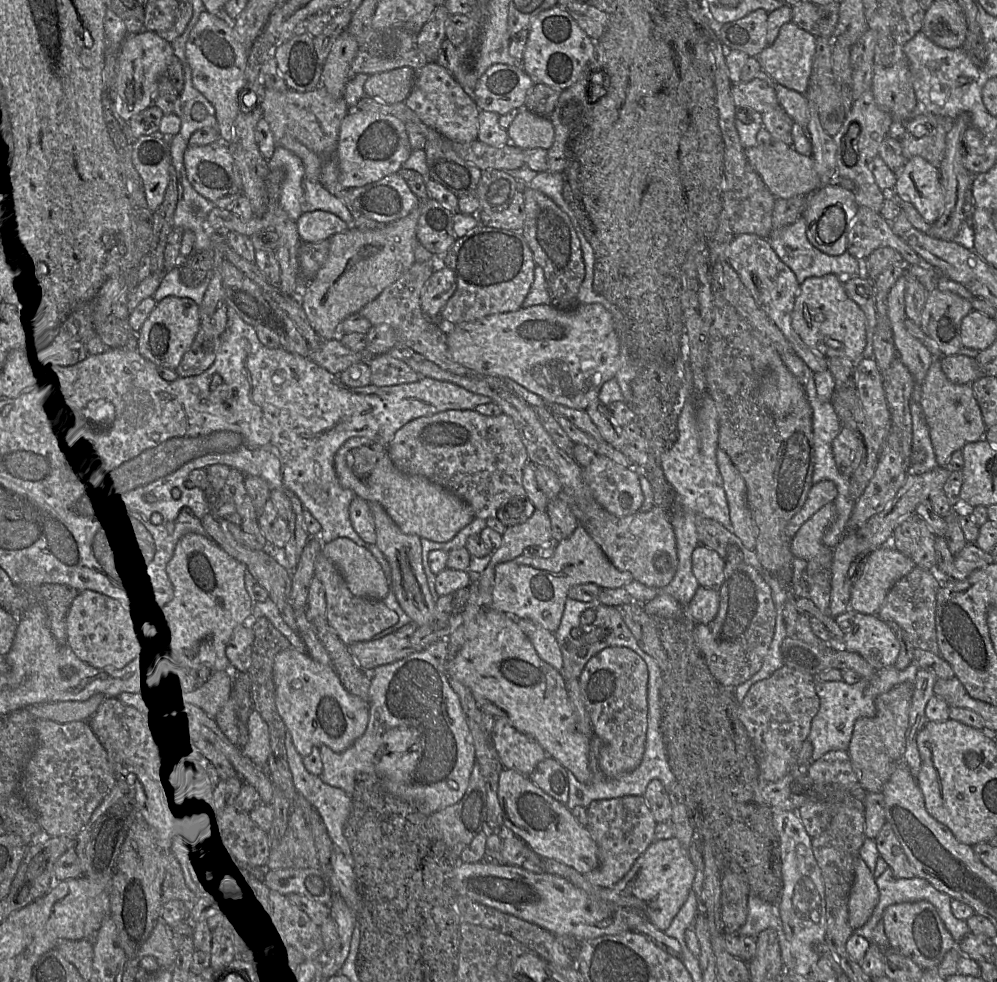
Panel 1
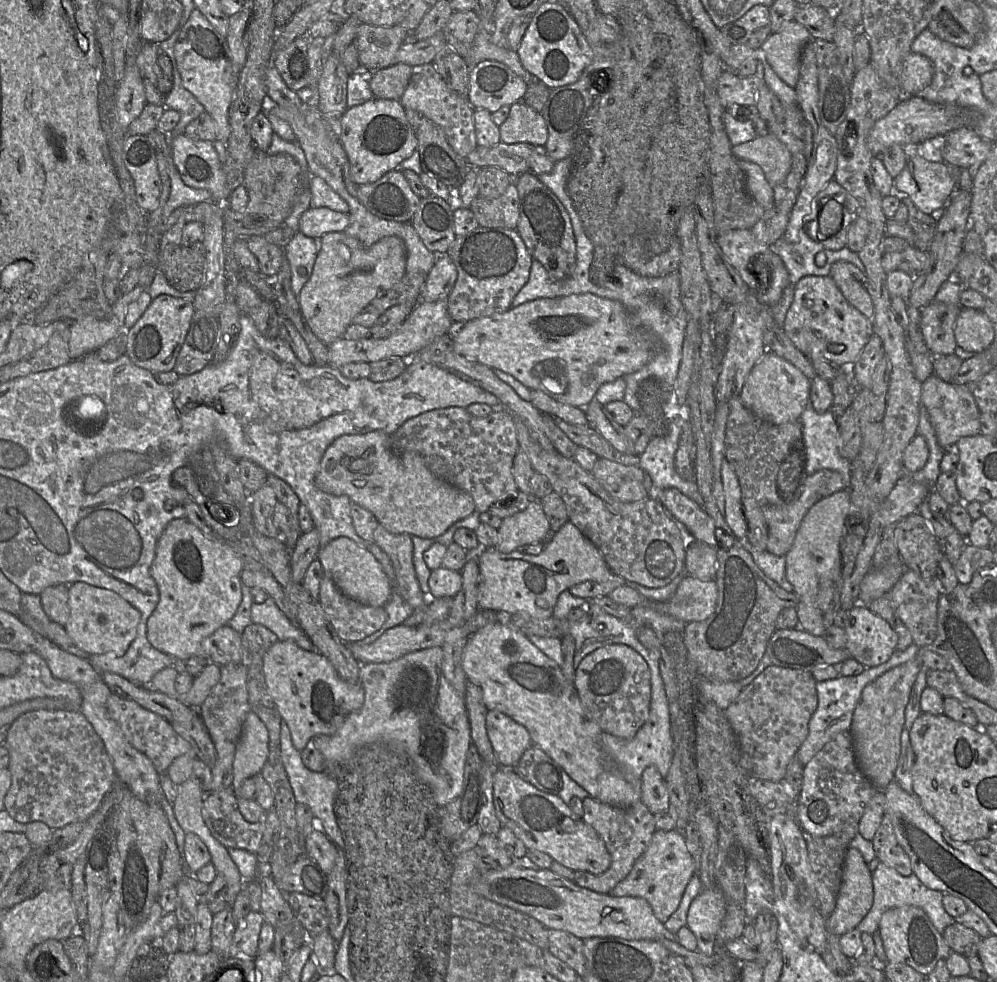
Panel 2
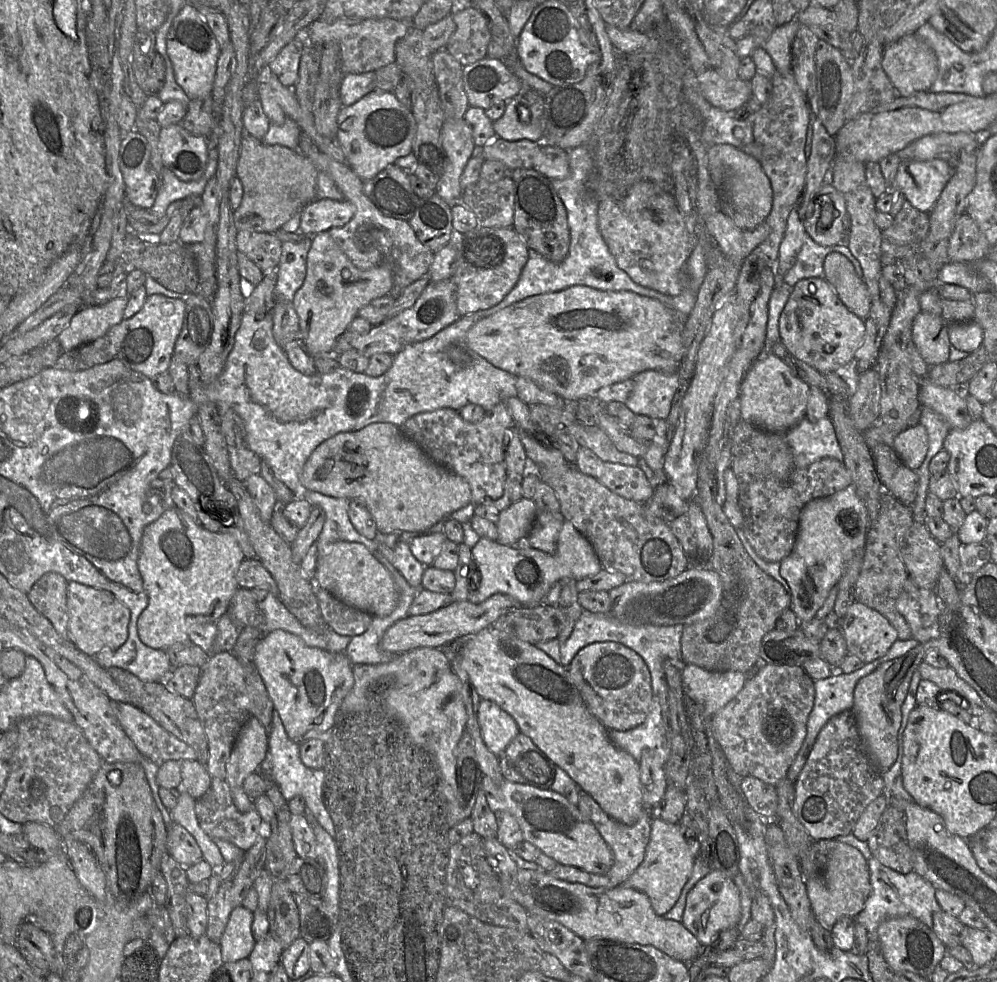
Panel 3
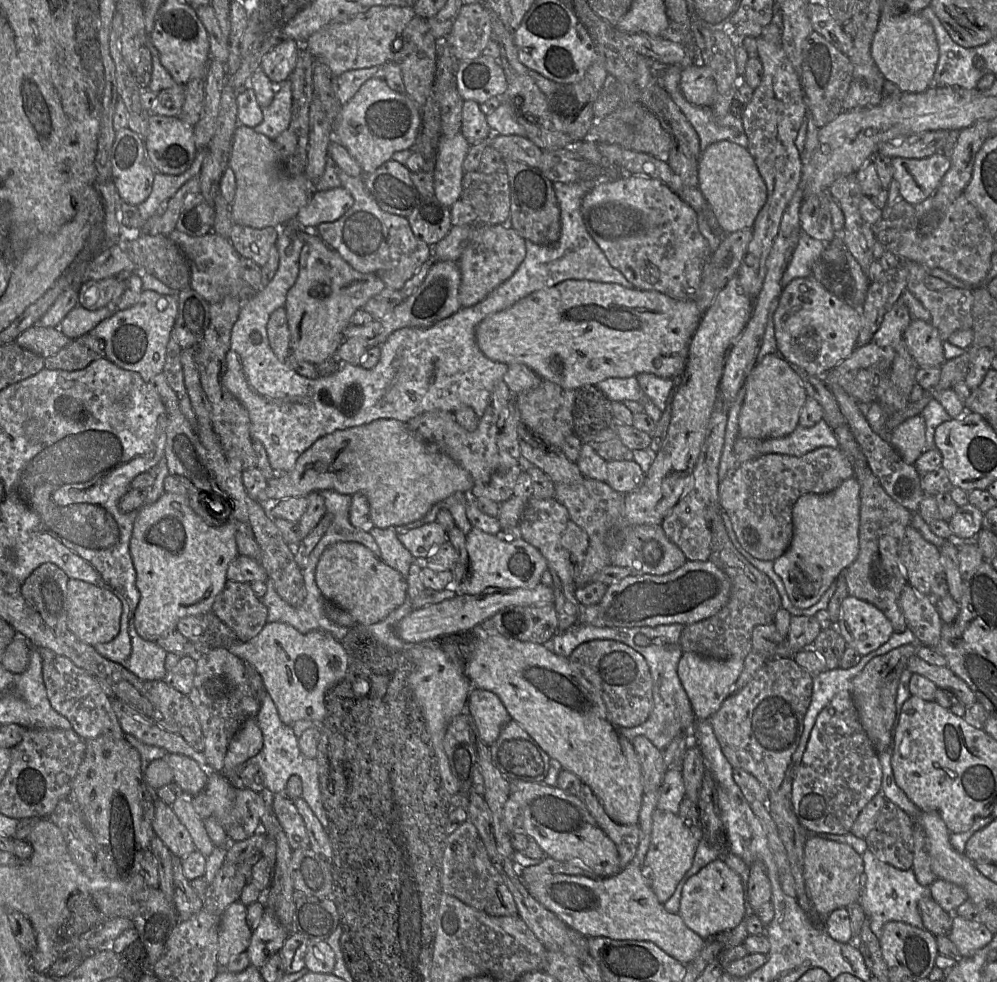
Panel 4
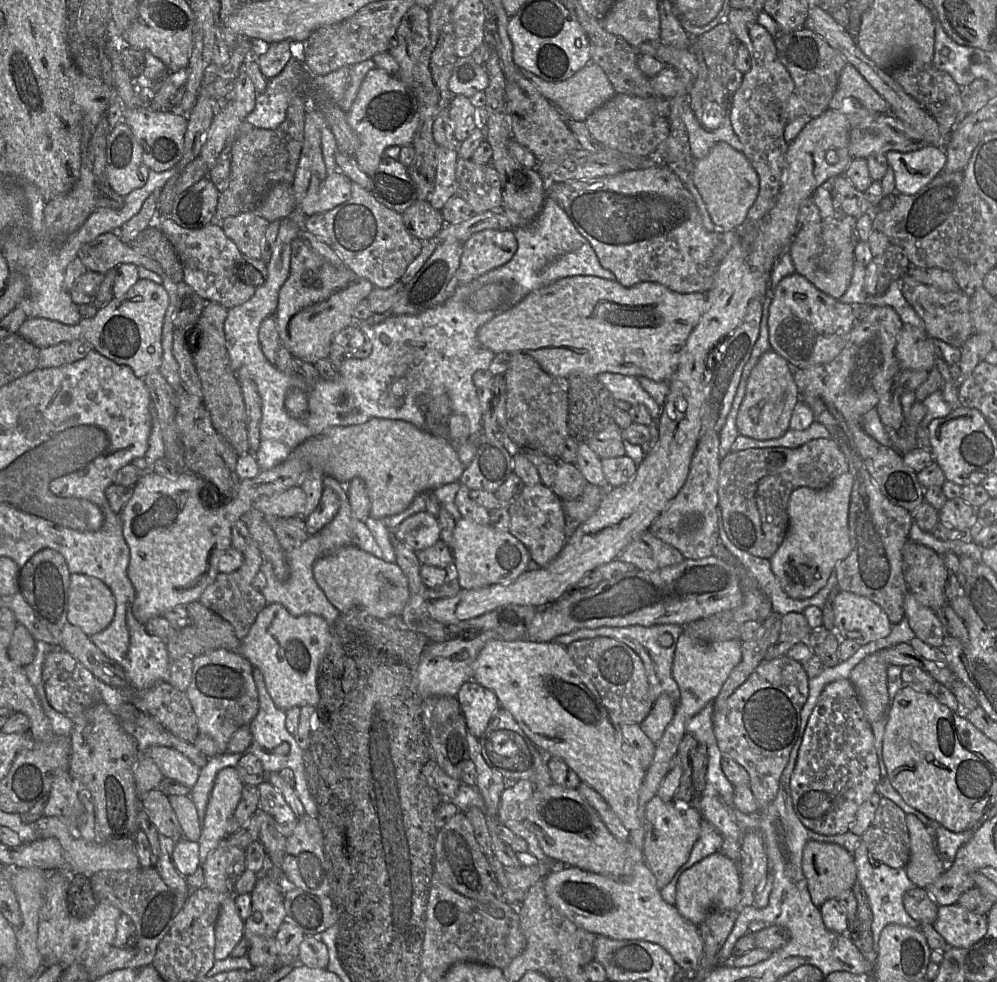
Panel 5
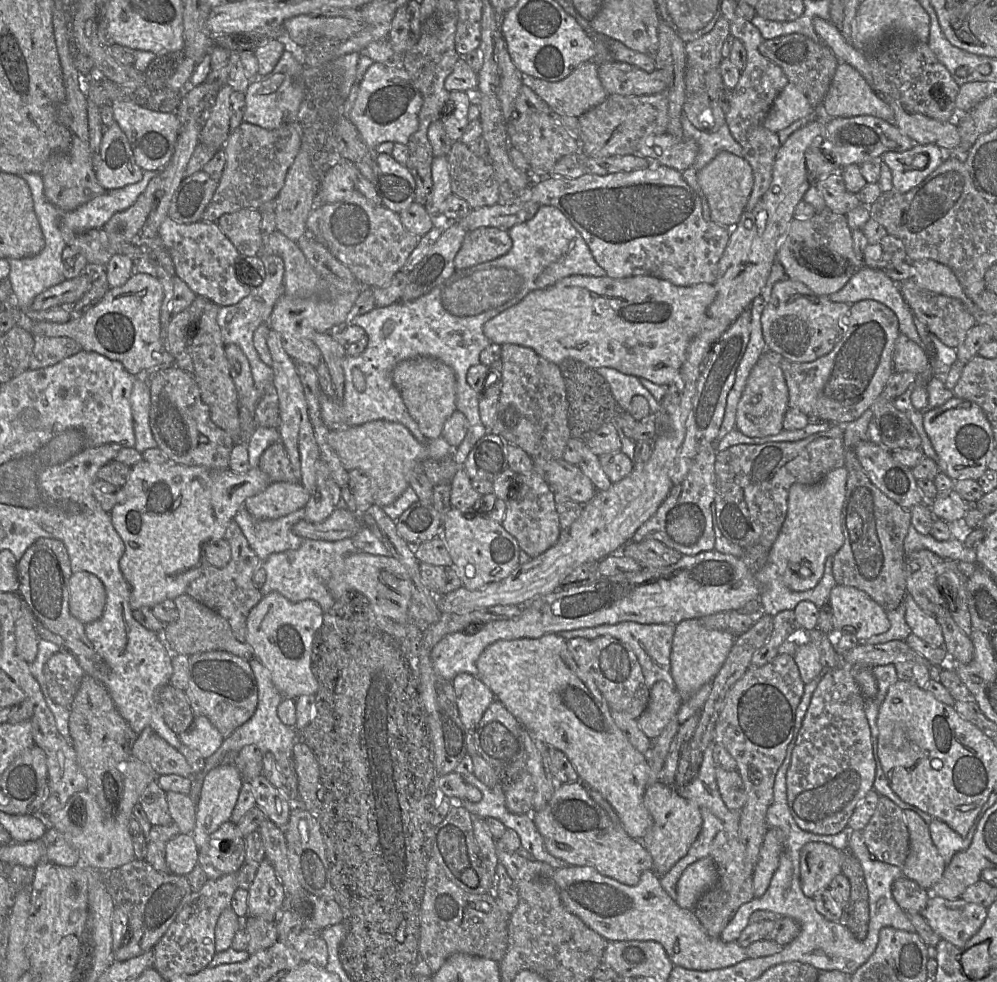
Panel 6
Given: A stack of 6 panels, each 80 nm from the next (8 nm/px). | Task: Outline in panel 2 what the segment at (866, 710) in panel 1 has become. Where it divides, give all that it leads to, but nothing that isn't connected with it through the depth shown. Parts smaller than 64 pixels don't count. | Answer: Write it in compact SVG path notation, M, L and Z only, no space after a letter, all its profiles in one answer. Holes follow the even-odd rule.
M912 643L904 651L896 650L887 662L874 667L866 667L858 675L840 675L835 679L817 682L817 708L809 721L809 733L797 751L799 761L805 766L836 734L850 731L853 712L860 701L863 689L888 670L912 660L919 649L920 647Z

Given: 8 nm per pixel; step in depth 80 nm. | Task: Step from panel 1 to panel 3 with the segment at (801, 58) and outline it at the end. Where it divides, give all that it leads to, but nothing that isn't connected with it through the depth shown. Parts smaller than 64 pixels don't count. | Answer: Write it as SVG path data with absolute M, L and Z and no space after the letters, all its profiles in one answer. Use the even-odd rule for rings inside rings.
M796 20L777 26L761 45L771 57L777 72L781 75L792 73L792 43L799 26L800 23Z

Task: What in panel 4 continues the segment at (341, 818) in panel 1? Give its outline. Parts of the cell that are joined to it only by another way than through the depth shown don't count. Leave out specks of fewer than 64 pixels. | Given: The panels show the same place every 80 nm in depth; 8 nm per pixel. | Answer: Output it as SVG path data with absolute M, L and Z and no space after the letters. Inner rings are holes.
M266 690L263 692L263 700L260 703L255 721L263 735L263 748L259 754L247 762L256 763L263 772L267 793L286 795L288 779L292 775L298 776L302 783L301 797L327 830L329 820L321 799L317 761L307 758L301 753L298 738L293 733L292 728L281 721L277 708Z

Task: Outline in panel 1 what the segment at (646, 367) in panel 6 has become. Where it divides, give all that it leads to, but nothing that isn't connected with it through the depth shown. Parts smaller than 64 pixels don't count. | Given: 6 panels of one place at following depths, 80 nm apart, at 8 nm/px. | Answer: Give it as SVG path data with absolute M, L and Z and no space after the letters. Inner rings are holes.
M597 303L580 304L576 309L569 312L560 311L551 304L540 304L530 307L521 307L513 312L486 316L467 323L452 325L451 331L447 334L447 345L452 359L455 362L473 370L481 376L510 378L527 390L542 397L546 404L561 404L579 410L586 410L592 401L598 399L603 384L614 379L621 369L620 341L615 330L613 317L606 308Z

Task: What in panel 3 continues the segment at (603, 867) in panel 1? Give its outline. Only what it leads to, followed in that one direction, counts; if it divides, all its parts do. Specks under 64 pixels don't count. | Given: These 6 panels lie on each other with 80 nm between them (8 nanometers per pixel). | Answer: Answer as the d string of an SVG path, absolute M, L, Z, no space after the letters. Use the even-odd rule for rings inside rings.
M580 789L578 808L582 815L590 820L602 838L610 847L614 862L612 867L605 874L595 874L587 872L574 866L557 864L550 871L546 871L551 877L568 881L571 883L581 883L594 888L614 888L622 885L627 878L635 871L644 858L645 850L650 838L651 831L651 812L643 808L641 816L632 825L618 822L606 814L595 799L587 792Z

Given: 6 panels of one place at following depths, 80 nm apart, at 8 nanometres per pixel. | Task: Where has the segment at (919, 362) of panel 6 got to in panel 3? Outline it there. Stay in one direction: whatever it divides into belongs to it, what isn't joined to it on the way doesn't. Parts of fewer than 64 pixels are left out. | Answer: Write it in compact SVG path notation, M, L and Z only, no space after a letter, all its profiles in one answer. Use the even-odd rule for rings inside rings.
M920 312L912 322L912 339L928 366L949 361L950 324L940 315Z

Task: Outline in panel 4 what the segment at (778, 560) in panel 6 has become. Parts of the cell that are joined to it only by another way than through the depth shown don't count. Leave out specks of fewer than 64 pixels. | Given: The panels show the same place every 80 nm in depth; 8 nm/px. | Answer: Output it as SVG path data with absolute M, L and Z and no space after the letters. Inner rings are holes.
M851 477L826 494L804 494L792 508L793 537L789 548L773 561L792 604L807 609L816 604L859 553L860 486Z

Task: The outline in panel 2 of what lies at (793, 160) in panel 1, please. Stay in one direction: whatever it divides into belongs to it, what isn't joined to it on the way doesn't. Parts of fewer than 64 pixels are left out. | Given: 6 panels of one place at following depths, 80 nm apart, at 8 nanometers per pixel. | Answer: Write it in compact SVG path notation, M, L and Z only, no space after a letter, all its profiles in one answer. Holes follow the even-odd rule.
M768 133L732 147L738 160L758 165L772 188L784 183L792 164L791 153L775 135Z

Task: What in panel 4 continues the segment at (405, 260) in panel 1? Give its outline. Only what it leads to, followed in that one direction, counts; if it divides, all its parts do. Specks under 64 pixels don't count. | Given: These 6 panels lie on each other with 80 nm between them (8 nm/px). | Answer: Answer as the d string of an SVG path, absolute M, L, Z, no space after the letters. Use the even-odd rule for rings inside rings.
M323 240L305 244L299 258L299 275L288 291L284 305L291 353L312 364L336 357L342 333L350 325L353 314L384 288L386 286L378 276L358 272Z

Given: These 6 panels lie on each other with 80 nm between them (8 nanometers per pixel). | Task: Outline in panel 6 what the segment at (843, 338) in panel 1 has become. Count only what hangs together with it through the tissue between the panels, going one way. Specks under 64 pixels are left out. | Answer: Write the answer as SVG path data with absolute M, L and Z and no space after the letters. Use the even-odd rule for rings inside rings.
M784 278L776 282L761 316L767 349L798 363L812 362L828 354L845 333L850 305L816 294L797 280Z

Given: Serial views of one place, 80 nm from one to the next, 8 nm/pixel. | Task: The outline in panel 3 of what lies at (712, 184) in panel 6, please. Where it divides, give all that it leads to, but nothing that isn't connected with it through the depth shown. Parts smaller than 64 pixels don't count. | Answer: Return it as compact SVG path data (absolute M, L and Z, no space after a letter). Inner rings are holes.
M715 144L707 148L708 170L721 199L722 211L742 230L764 222L772 207L772 189L758 160L740 148L729 144Z

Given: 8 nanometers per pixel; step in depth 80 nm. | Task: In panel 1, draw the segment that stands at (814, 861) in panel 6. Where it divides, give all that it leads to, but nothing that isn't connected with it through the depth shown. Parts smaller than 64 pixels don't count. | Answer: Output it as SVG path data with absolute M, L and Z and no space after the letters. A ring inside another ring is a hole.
M859 856L854 865L855 879L848 901L848 921L853 930L863 926L871 917L878 901L879 890L873 873Z

